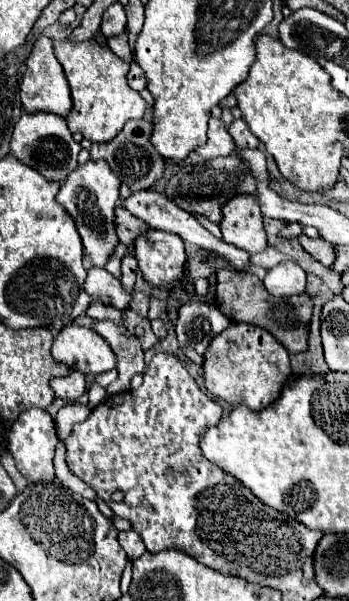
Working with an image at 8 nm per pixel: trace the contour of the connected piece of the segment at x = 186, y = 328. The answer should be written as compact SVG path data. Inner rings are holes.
M191 301L179 309L177 339L181 347L191 347L199 355L205 355L209 343L227 327L231 321L219 311L215 303Z

